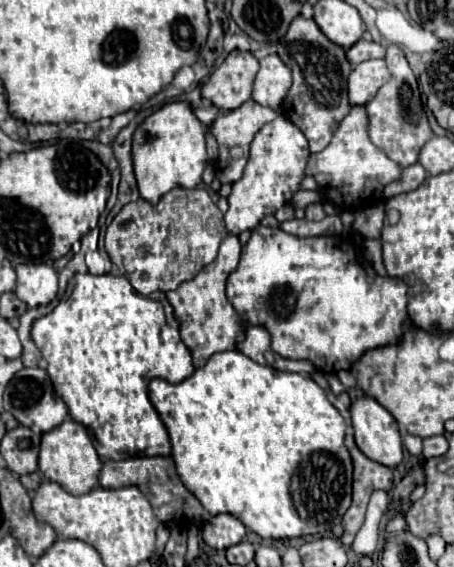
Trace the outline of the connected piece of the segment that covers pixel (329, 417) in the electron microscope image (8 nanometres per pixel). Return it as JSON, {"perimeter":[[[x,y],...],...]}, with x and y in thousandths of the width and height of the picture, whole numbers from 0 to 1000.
{"perimeter":[[[500,617],[500,621],[469,624],[447,649],[430,653],[425,663],[416,663],[412,670],[403,670],[394,677],[372,677],[372,674],[363,674],[355,667],[333,670],[333,677],[328,677],[328,702],[333,702],[337,716],[346,720],[359,748],[372,758],[372,772],[377,772],[377,787],[381,787],[377,804],[385,811],[385,825],[390,825],[390,836],[394,836],[399,850],[407,854],[407,861],[421,871],[430,871],[430,878],[443,885],[443,892],[465,910],[500,903],[500,907],[513,907],[518,914],[526,914],[553,938],[570,942],[575,949],[628,952],[628,949],[654,949],[654,945],[676,945],[676,942],[725,938],[738,924],[751,921],[751,914],[769,899],[769,892],[773,892],[773,836],[778,836],[778,818],[773,818],[769,794],[756,783],[760,741],[742,727],[742,720],[720,705],[716,691],[698,681],[698,674],[685,663],[615,656],[606,649],[575,646],[575,642],[557,638],[553,631],[544,631],[540,624],[531,624],[522,617]]]}

